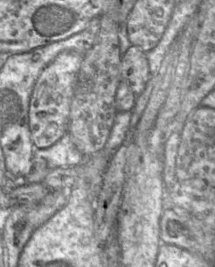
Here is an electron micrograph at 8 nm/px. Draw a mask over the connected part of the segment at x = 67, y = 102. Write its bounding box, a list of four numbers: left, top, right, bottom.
[29,51,83,148]

